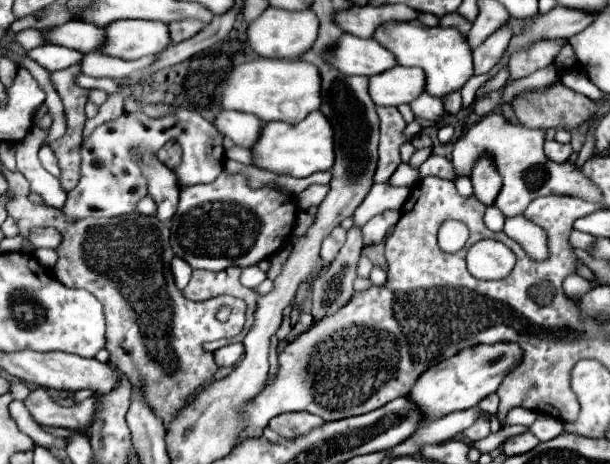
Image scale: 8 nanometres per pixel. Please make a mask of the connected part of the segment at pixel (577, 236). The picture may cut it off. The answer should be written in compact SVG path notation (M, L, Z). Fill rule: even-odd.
M578 230L570 232L570 244L574 248L582 248L582 250L588 252L590 246L592 246L592 242L594 242L594 236L590 236L590 234L584 234L584 232L578 232Z

